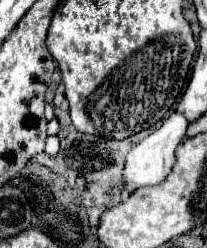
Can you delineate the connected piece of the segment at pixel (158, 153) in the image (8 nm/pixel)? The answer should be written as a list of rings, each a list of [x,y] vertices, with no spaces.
[[[173,113],[149,137],[145,137],[141,143],[137,143],[135,147],[131,147],[131,151],[127,155],[127,161],[125,161],[125,169],[123,169],[125,187],[137,189],[137,187],[151,187],[151,185],[161,183],[169,175],[169,171],[171,171],[171,167],[175,163],[175,149],[177,149],[181,137],[187,131],[187,125],[189,123],[185,121],[183,115]]]

